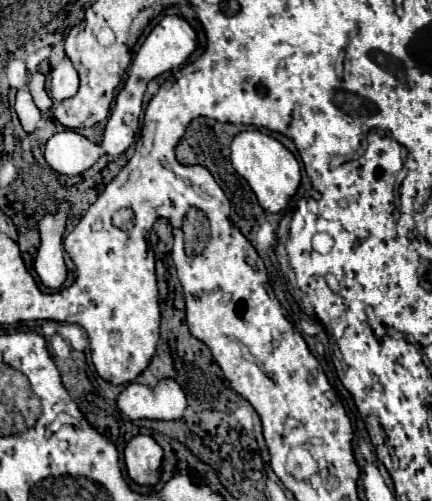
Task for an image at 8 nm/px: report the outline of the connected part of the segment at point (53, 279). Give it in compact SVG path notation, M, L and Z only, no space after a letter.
M65 205L55 215L45 215L39 221L41 247L35 259L35 271L41 283L49 289L61 289L67 279L67 267L63 259L61 235L65 231Z

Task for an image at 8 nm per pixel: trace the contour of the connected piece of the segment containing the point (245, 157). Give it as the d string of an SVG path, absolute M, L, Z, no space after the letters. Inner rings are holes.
M257 129L235 135L235 139L231 143L231 163L233 163L235 171L247 179L249 187L257 195L259 205L267 213L279 213L281 209L285 209L285 205L295 195L299 181L301 181L301 169L299 169L297 159L293 157L293 153L289 149L285 149L271 135L257 131Z

